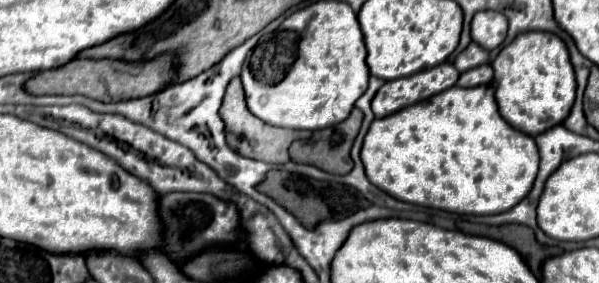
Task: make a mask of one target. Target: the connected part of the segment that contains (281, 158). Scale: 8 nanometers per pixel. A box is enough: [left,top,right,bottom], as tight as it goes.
[219,78,311,164]

